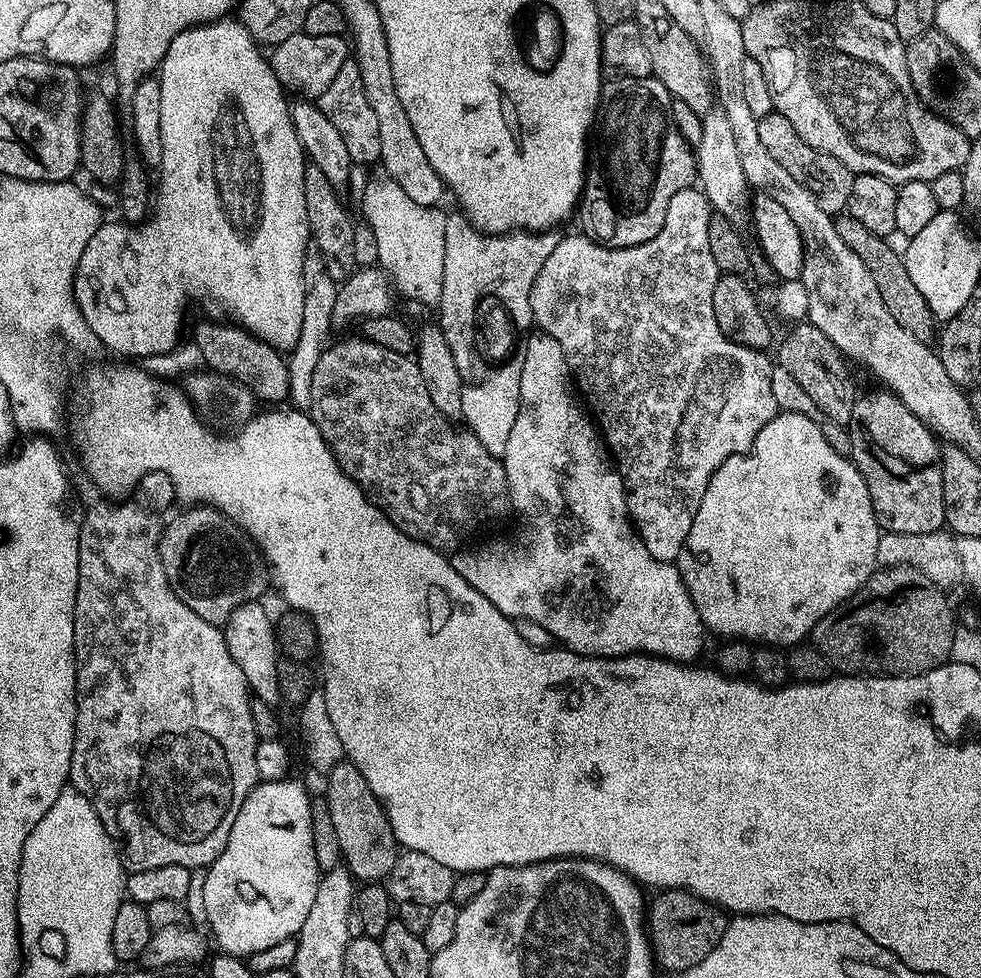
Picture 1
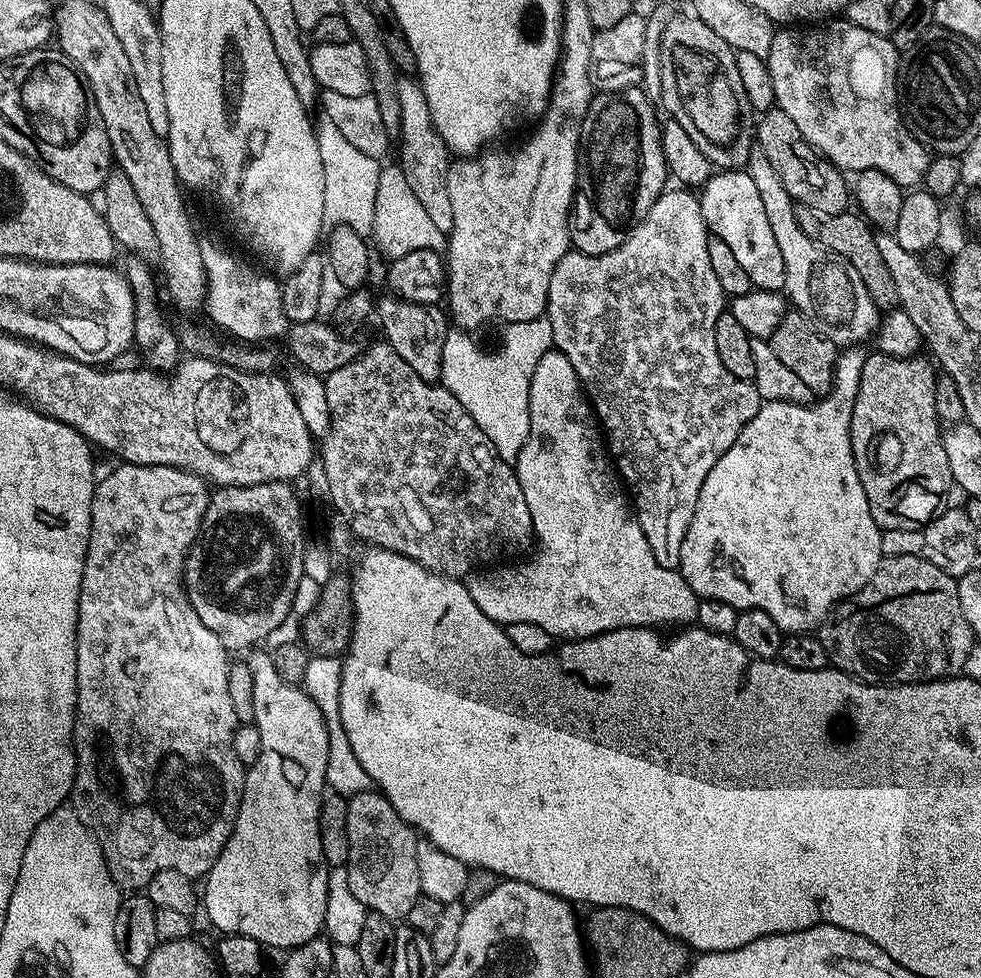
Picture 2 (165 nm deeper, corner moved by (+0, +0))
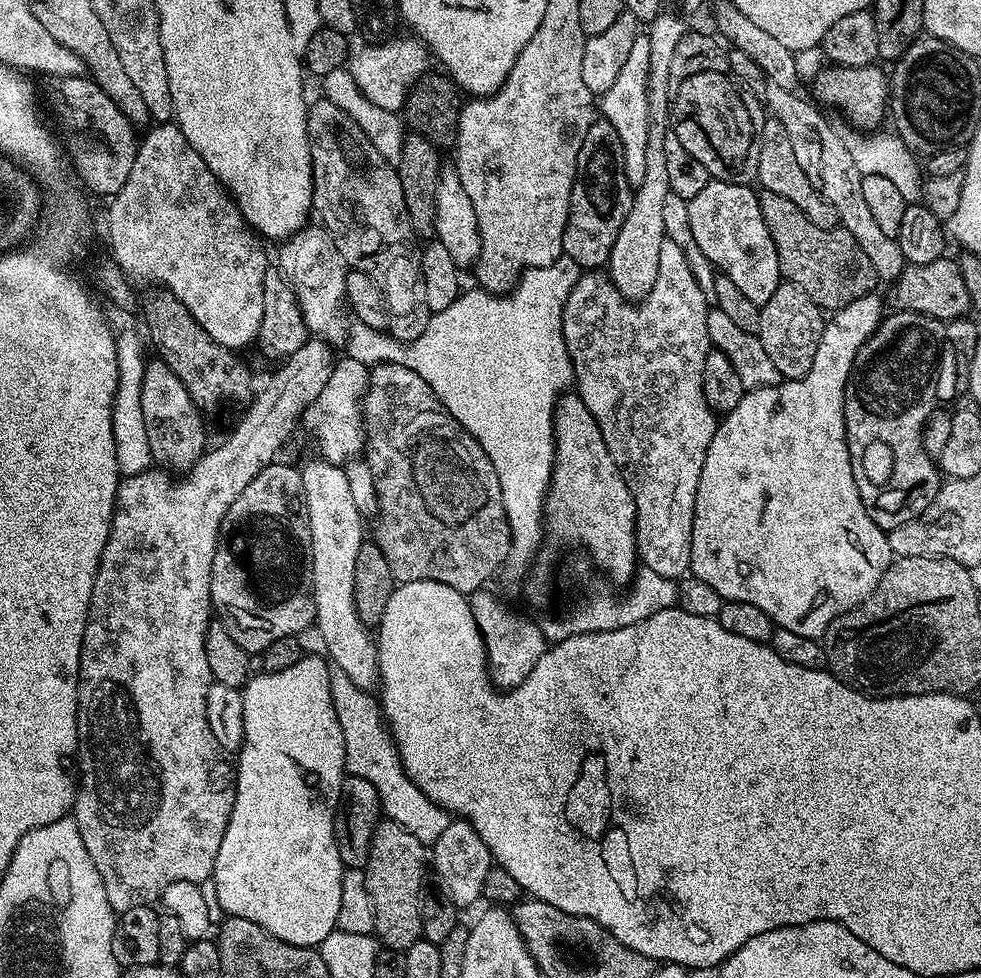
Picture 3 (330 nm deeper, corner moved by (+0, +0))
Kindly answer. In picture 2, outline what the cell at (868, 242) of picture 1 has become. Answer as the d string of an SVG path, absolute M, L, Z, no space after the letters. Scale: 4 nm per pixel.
M803 206L797 207L796 217L806 230L806 234L812 240L817 240L824 247L836 252L839 256L847 256L848 261L858 270L862 282L866 282L866 290L870 290L870 298L874 298L877 308L892 310L897 307L899 296L894 284L894 278L890 276L890 270L886 262L882 260L882 254L878 252L876 245L877 233L871 224L855 211L839 212L837 216L824 216L821 212L815 212Z

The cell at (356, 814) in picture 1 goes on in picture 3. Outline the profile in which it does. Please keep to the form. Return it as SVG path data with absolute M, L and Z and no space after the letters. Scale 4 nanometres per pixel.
M381 819L370 838L370 854L363 871L366 894L373 908L374 932L385 949L400 954L421 939L420 898L425 887L424 868L426 872L429 864L429 849L418 842L418 838L410 834L410 830L402 830L402 826L390 819Z

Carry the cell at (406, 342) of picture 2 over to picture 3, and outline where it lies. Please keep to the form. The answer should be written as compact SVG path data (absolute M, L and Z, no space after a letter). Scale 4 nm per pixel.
M317 98L308 104L306 134L312 163L312 212L320 215L319 223L330 234L345 265L378 282L388 315L388 335L401 342L418 338L418 334L426 330L432 312L426 306L426 282L422 282L418 237L412 229L410 214L406 214L406 198L402 198L402 182L395 167L370 146L370 138L358 130L350 114L338 110L338 106L329 100Z

